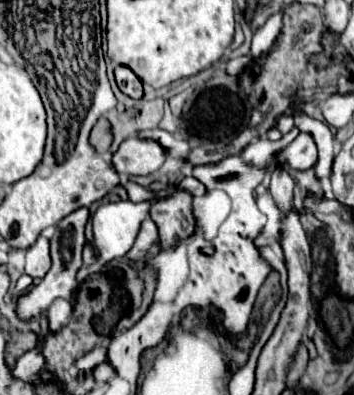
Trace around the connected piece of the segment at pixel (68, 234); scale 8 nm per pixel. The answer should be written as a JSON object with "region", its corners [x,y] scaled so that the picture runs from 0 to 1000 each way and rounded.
{"region":[[[218,529],[206,539],[195,539],[184,554],[172,554],[161,565],[155,595],[144,605],[144,656],[150,671],[133,686],[133,696],[105,716],[105,727],[82,732],[76,742],[54,747],[48,757],[48,803],[65,813],[88,813],[88,808],[116,808],[127,803],[121,787],[133,787],[133,777],[161,757],[161,752],[184,752],[189,762],[206,757],[212,737],[218,737],[218,686],[229,681],[229,635],[240,620],[240,595],[234,580],[246,570],[251,554],[251,529]]]}

